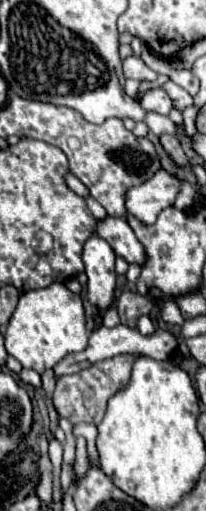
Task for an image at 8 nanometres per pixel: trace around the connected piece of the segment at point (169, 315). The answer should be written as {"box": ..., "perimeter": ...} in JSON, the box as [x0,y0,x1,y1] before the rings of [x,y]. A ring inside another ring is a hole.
{"box":[161,301,184,325],"perimeter":[[[168,301],[164,304],[161,312],[161,318],[168,324],[182,325],[184,318],[174,301]]]}

